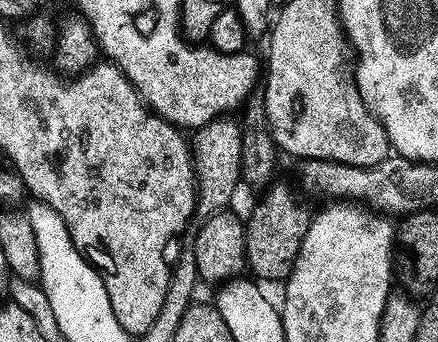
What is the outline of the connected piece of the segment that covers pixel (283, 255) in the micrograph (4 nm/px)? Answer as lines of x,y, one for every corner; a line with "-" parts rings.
274,183
264,193
265,196
253,208
245,226
245,259
248,271
254,272
258,281
284,281
297,257
299,246
303,242
303,234
307,234
311,212
297,201
297,196
285,184

